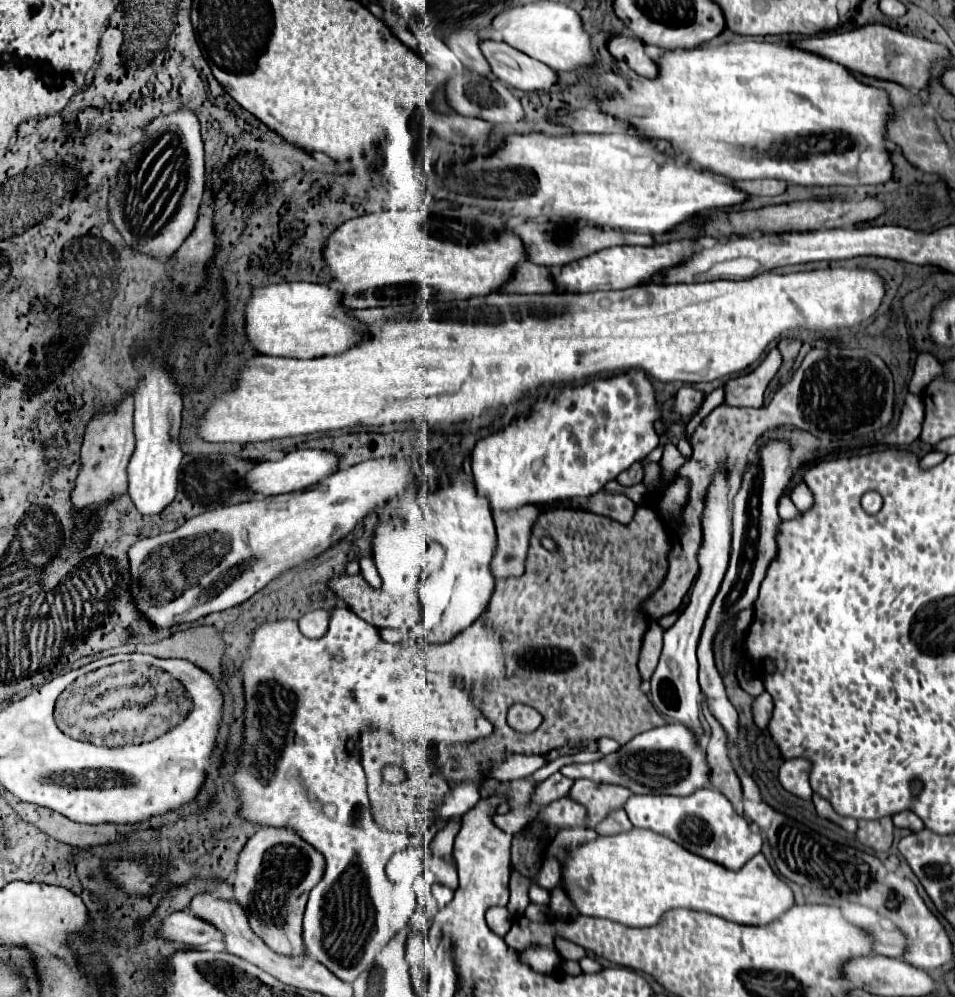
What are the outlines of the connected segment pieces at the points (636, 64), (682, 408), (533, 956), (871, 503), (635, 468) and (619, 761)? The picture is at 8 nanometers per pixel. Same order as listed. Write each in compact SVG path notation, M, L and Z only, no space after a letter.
M625 34L611 36L607 42L609 52L613 54L615 60L625 60L639 76L645 78L655 78L657 76L657 66L655 62L643 52L643 42Z
M683 386L675 398L675 410L683 416L691 416L703 402L703 394L691 386Z
M531 946L529 950L521 952L521 962L529 964L537 972L555 974L561 966L561 956L557 950L547 946Z
M867 492L867 494L863 494L863 498L861 498L861 506L863 506L865 512L875 514L875 512L881 510L883 498L879 496L879 492Z
M635 462L629 470L625 470L625 472L621 472L617 476L617 482L641 482L641 480L643 480L643 466L641 466L641 462Z
M665 724L643 734L637 734L629 744L617 752L603 756L595 762L569 764L559 770L563 776L577 780L597 780L629 788L633 794L673 794L687 796L709 782L709 766L705 762L703 748L695 742L695 736L681 724Z

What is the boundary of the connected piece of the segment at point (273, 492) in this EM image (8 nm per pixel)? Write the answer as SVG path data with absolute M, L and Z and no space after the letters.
M295 450L295 452L285 454L281 460L255 464L245 476L245 486L251 492L263 494L263 496L277 496L277 494L287 494L287 492L295 492L295 490L305 490L305 488L317 484L319 480L323 480L325 476L333 474L337 470L337 464L339 464L339 458L333 452Z

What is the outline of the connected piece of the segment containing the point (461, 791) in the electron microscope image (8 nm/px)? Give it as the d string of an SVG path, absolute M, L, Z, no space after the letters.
M481 782L479 784L451 784L453 792L449 792L449 802L445 802L439 808L439 820L469 812L481 798L479 788L481 788Z

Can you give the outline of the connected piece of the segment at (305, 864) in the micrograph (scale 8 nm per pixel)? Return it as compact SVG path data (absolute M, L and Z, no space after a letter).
M261 828L239 854L231 880L233 902L247 910L251 930L281 956L303 956L303 912L307 894L321 880L325 860L289 828Z

